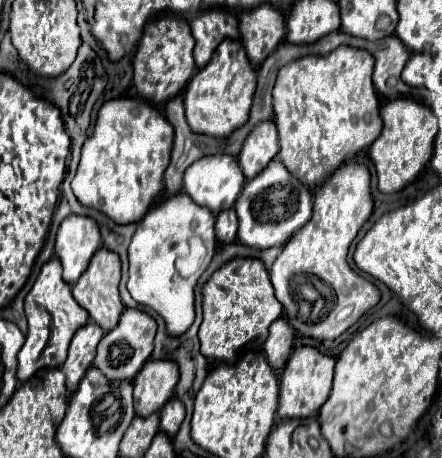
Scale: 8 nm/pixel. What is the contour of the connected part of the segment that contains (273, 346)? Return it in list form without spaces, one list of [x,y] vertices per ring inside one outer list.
[[[279,318],[269,326],[269,336],[263,344],[263,350],[265,350],[267,362],[271,364],[273,370],[285,368],[287,358],[293,348],[293,338],[295,338],[295,330],[289,326],[289,322],[285,318]]]

